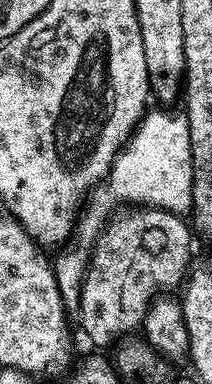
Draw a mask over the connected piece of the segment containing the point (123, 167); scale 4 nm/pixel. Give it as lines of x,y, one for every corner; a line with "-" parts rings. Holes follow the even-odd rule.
174,109
145,112
144,118
132,132
128,142
116,155
103,185
95,188
85,202
83,211
74,228
75,238
79,239
75,249
73,244
65,244
53,258
55,279
62,293
64,310
77,314
80,309
81,285
91,263
90,219
105,218
110,212
110,198
133,206
164,208
178,216
185,216
192,210
193,167
190,157
189,121
183,112
-
170,111
170,112
168,112
-
110,209
110,210
109,210

